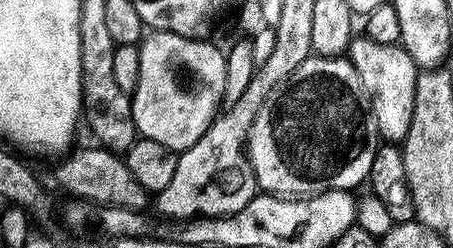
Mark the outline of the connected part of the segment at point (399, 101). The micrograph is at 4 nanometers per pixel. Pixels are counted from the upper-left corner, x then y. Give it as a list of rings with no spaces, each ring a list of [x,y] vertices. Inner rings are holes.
[[[366,37],[352,38],[349,58],[371,97],[371,108],[379,126],[379,134],[387,141],[402,141],[412,134],[413,105],[415,104],[415,62],[399,45],[381,45]]]

